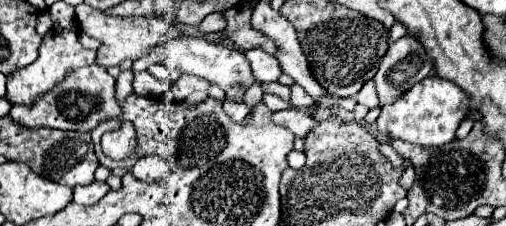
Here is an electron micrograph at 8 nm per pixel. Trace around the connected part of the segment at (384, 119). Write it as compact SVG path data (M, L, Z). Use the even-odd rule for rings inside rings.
M428 75L406 93L402 93L396 103L382 105L380 117L376 119L376 129L382 137L396 137L420 147L440 147L454 141L458 125L466 119L470 107L470 97L456 83L440 79L438 75Z

